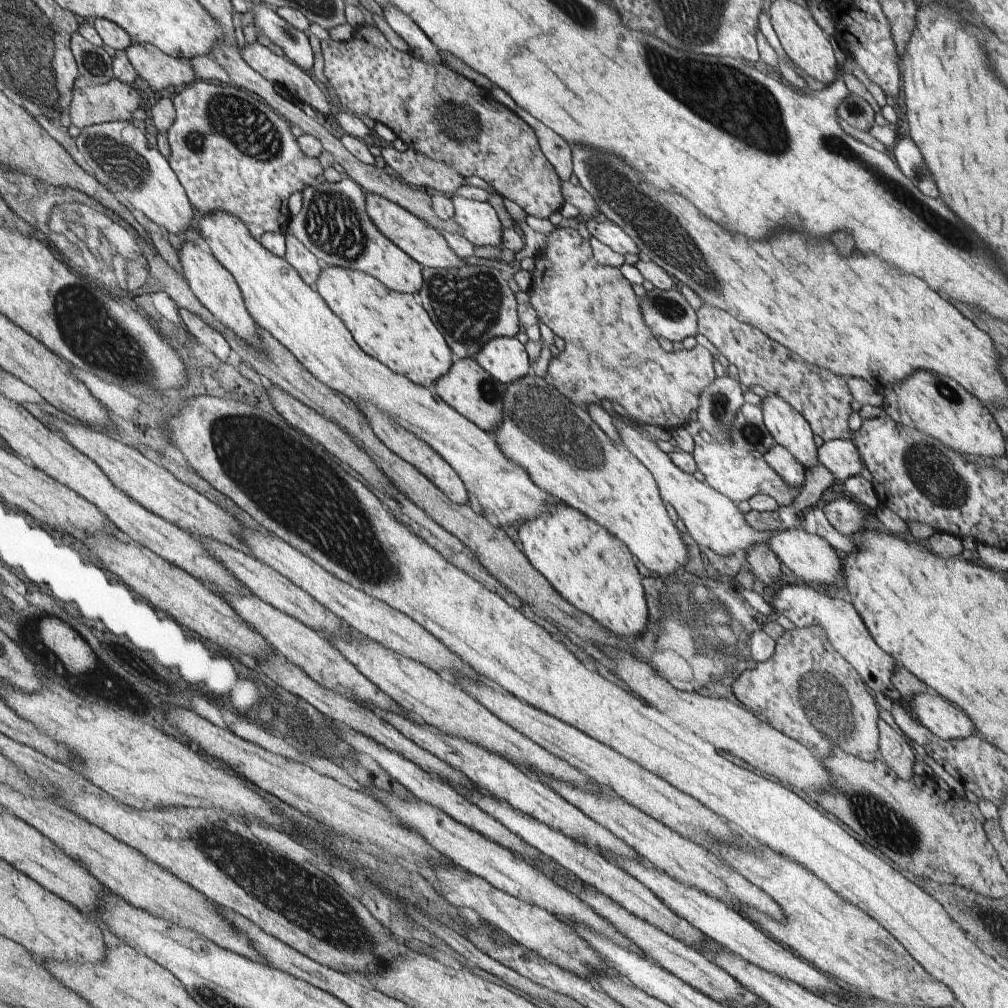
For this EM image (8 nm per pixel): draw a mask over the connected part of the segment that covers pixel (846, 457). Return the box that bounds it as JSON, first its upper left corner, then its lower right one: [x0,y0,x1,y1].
[817,439,864,482]

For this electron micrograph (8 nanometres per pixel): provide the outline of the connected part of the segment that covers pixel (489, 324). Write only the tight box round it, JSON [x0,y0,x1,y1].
[416,265,520,358]

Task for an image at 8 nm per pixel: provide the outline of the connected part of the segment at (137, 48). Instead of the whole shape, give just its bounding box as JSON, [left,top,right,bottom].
[125,43,198,90]

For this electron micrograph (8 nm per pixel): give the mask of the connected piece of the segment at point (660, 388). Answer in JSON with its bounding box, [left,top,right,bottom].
[528,227,714,430]

